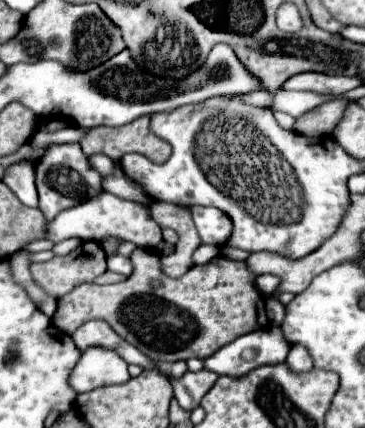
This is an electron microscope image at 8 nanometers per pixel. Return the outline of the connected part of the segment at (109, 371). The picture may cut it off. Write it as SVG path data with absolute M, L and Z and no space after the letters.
M92 346L72 370L70 384L76 392L90 392L100 386L128 382L128 378L128 364L114 350Z

